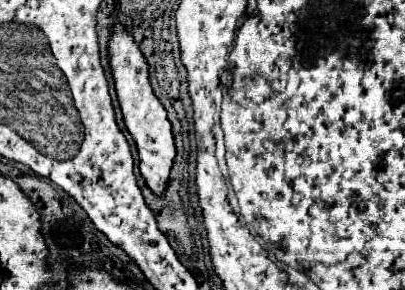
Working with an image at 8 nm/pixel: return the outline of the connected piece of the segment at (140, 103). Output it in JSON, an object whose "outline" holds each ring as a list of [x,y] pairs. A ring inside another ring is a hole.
{"outline":[[[120,24],[114,26],[114,34],[110,38],[110,66],[116,80],[116,92],[118,92],[120,108],[124,114],[124,124],[128,132],[132,134],[138,148],[140,172],[146,178],[146,184],[160,196],[166,190],[168,174],[176,156],[174,136],[170,130],[170,122],[166,120],[166,110],[156,98],[156,94],[152,92],[150,80],[148,80],[146,58],[138,50],[138,44],[134,42],[134,38]]]}

